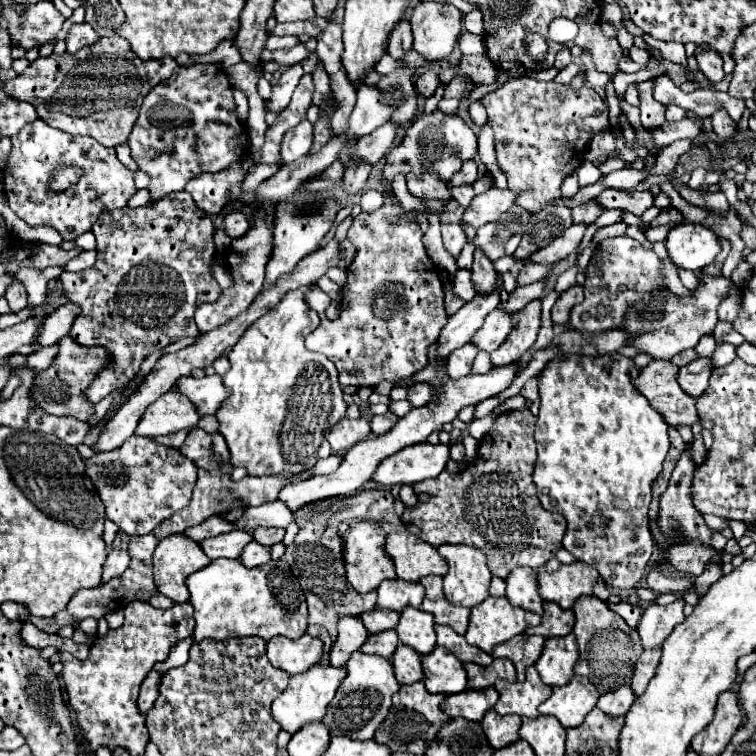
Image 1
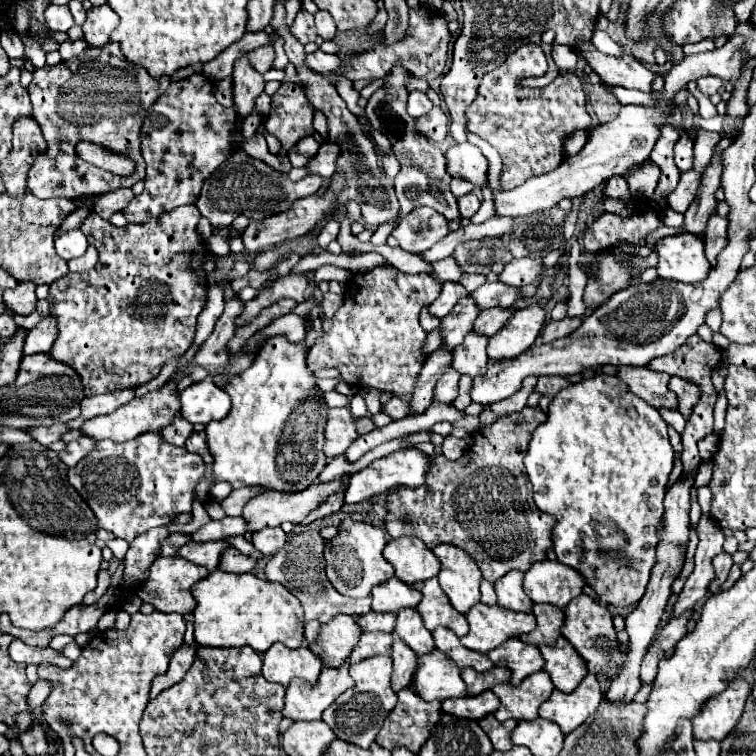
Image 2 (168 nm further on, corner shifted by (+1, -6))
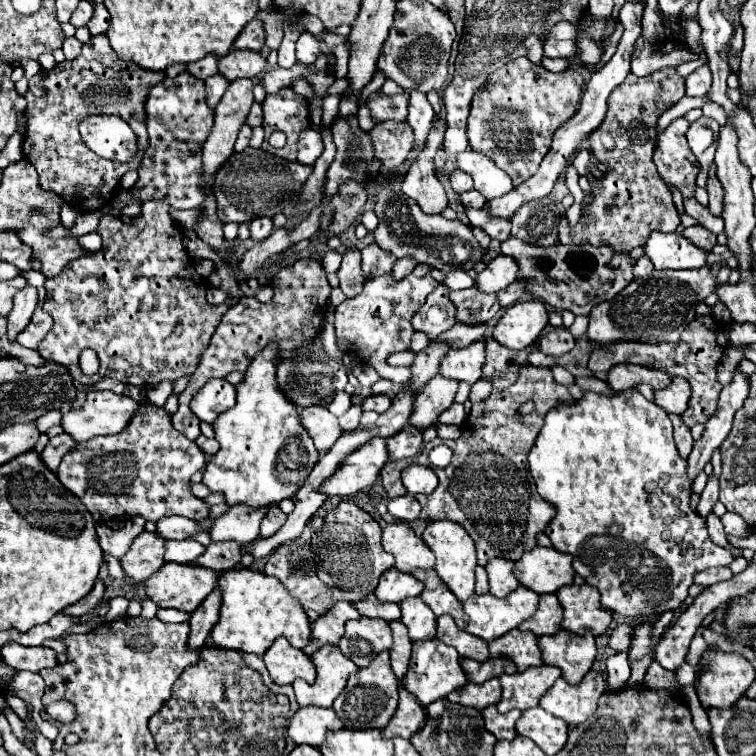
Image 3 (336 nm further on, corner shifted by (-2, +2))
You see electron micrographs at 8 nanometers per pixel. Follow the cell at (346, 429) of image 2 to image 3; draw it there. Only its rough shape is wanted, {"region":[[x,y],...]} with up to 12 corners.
{"region":[[323,405],[301,409],[301,425],[319,451],[343,435]]}

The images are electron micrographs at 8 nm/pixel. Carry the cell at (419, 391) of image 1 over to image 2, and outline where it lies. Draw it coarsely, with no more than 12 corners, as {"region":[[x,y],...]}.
{"region":[[392,397],[382,411],[394,421],[410,415],[408,401]]}

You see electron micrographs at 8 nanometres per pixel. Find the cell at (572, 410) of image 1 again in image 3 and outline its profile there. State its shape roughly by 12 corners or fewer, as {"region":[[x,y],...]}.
{"region":[[553,407],[545,533],[601,605],[651,621],[733,561],[691,513],[665,409]]}

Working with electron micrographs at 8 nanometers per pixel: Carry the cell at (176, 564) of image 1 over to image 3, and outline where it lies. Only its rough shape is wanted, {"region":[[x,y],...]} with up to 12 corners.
{"region":[[163,563],[145,581],[159,607],[195,611],[215,571]]}

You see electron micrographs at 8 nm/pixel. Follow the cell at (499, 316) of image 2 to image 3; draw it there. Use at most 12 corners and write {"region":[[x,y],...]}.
{"region":[[455,323],[439,341],[453,347],[467,347],[485,337],[487,323],[465,327]]}

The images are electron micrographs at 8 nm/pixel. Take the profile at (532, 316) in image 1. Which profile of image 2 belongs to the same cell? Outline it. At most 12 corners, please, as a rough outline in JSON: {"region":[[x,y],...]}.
{"region":[[540,305],[516,311],[488,339],[492,359],[530,349],[546,323]]}

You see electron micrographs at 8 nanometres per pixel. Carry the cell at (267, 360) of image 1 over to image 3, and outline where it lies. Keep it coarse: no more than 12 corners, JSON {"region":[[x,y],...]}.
{"region":[[265,347],[213,423],[203,483],[229,505],[293,497],[319,459]]}

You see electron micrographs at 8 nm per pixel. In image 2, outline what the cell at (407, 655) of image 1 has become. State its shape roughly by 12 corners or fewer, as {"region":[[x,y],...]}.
{"region":[[398,637],[392,643],[392,689],[412,685],[416,653]]}

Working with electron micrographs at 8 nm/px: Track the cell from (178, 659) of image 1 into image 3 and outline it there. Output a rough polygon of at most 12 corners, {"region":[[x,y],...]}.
{"region":[[159,609],[157,617],[167,623],[185,623],[189,613]]}

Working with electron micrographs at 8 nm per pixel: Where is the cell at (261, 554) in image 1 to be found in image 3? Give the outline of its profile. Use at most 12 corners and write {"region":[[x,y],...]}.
{"region":[[233,541],[211,543],[193,561],[217,573],[241,563],[243,547]]}

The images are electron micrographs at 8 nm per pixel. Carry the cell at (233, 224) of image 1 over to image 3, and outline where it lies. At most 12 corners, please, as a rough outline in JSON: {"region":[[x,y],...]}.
{"region":[[271,217],[251,221],[251,239],[265,241],[275,225]]}

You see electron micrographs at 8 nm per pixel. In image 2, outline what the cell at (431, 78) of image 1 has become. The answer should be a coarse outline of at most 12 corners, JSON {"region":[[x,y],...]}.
{"region":[[422,91],[408,95],[406,111],[410,117],[426,115],[432,109]]}

